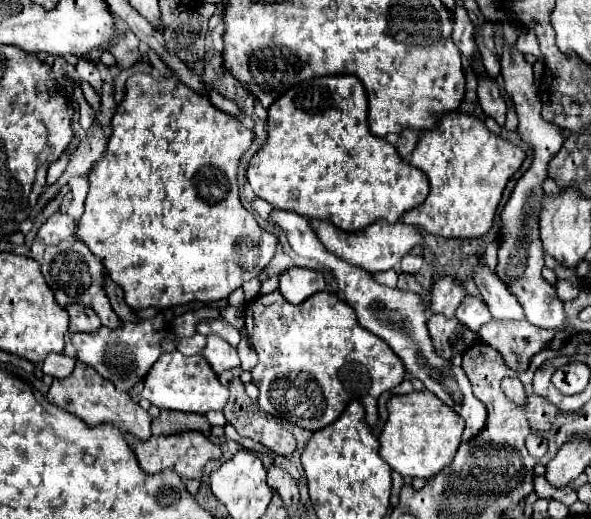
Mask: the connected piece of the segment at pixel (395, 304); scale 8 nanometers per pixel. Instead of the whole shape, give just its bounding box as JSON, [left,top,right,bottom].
[272,210,486,440]

